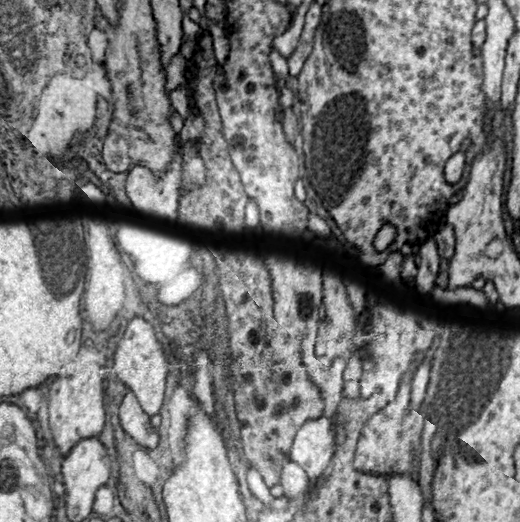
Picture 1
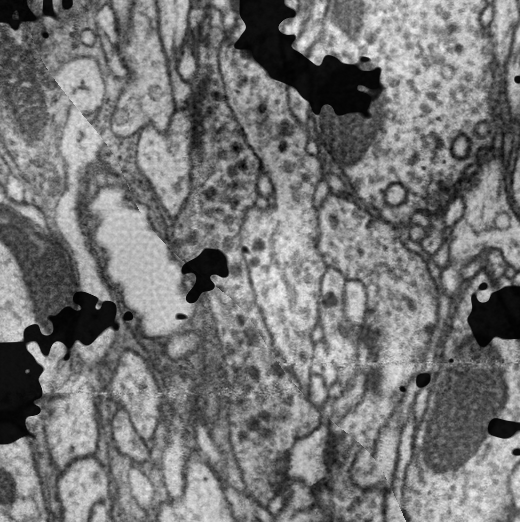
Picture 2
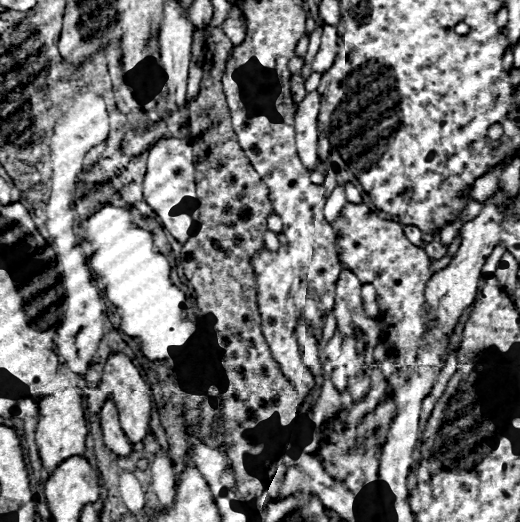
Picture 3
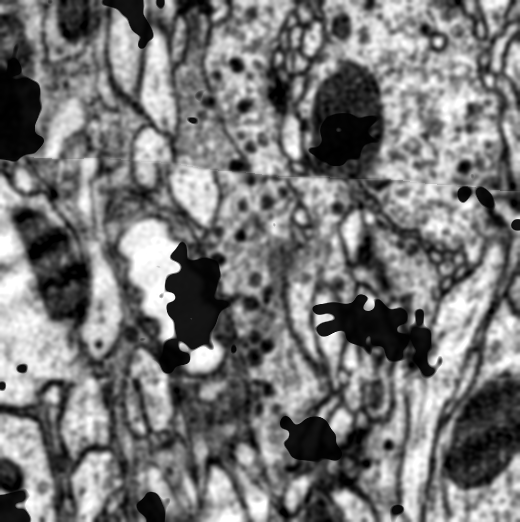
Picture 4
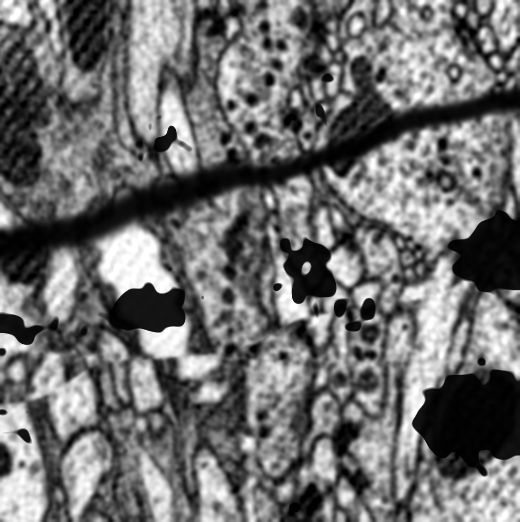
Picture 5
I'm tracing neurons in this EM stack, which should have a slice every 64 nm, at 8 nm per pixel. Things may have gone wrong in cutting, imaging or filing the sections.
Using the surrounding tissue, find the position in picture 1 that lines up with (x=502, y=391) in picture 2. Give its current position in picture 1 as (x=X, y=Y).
(x=505, y=356)

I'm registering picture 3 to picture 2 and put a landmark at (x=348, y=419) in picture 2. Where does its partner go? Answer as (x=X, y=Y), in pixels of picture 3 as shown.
(x=361, y=421)

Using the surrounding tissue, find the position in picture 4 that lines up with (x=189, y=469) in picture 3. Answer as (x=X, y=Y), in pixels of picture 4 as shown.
(x=211, y=457)

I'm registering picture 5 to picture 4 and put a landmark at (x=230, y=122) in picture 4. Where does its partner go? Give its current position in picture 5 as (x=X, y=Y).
(x=247, y=158)

